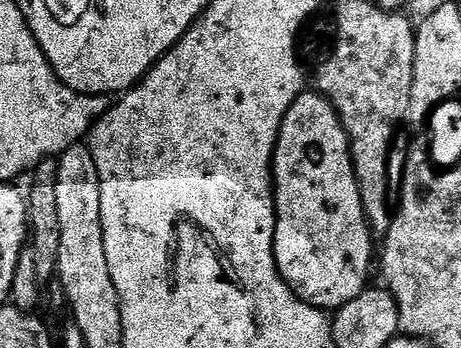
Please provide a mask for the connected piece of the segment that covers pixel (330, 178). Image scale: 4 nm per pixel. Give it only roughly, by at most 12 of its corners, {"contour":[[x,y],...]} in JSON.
{"contour":[[313,89],[273,154],[273,252],[322,309],[367,289],[370,222],[336,106]]}

